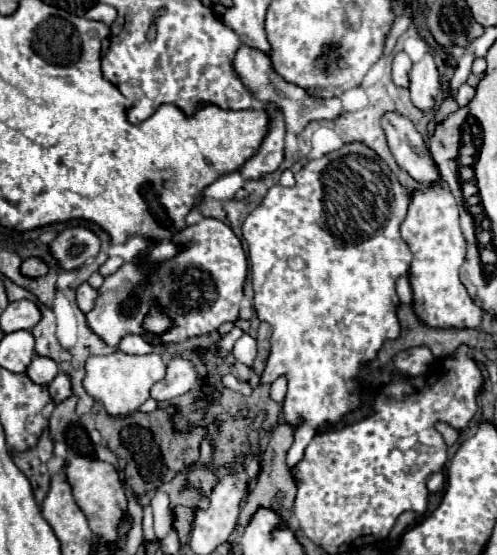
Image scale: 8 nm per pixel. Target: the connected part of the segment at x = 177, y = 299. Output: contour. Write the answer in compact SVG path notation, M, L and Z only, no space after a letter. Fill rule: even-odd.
M201 219L173 235L181 251L163 263L131 261L105 277L95 307L87 313L87 325L111 347L125 335L149 335L143 331L143 319L151 307L159 307L171 319L171 327L157 335L165 343L183 343L191 337L215 331L221 323L237 321L247 277L247 257L241 241L229 225L219 219Z

